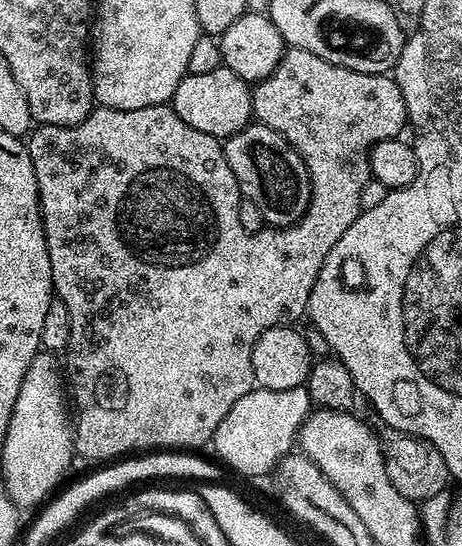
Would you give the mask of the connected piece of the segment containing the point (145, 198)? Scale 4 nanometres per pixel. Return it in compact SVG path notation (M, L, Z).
M290 47L283 54L275 69L278 79L282 79L282 87L286 87L286 107L294 107L294 115L298 115L298 143L302 143L302 152L298 154L310 175L318 175L318 195L310 195L310 204L300 221L302 231L298 231L298 247L278 247L282 243L282 235L259 235L246 232L240 225L239 218L234 219L234 207L226 211L226 207L218 207L218 195L222 195L222 187L218 187L218 179L198 179L194 175L194 129L180 117L170 105L145 107L144 109L112 109L108 107L108 117L112 115L112 129L98 129L96 137L100 145L94 151L76 151L66 141L70 141L70 131L52 129L47 123L35 126L28 136L28 146L32 157L32 169L36 173L38 186L38 202L42 209L42 227L46 231L46 248L48 261L52 261L52 277L54 293L57 298L68 305L68 313L72 313L72 337L64 352L64 371L68 376L68 387L72 392L72 403L78 406L76 426L74 427L74 450L86 459L102 459L98 461L114 461L131 453L149 453L155 449L200 449L213 440L216 429L224 417L228 417L228 409L244 397L244 393L254 390L254 374L252 373L252 349L260 337L273 327L293 324L307 314L310 305L310 294L316 285L316 277L328 257L332 253L332 245L348 233L348 225L356 221L362 214L360 209L360 192L366 182L372 178L370 174L370 157L368 152L376 144L385 139L397 139L403 134L402 126L407 126L406 106L400 93L397 81L389 74L373 75L372 73L356 73L347 67L332 65L324 61L324 57L316 57L316 53L308 53L299 47Z

